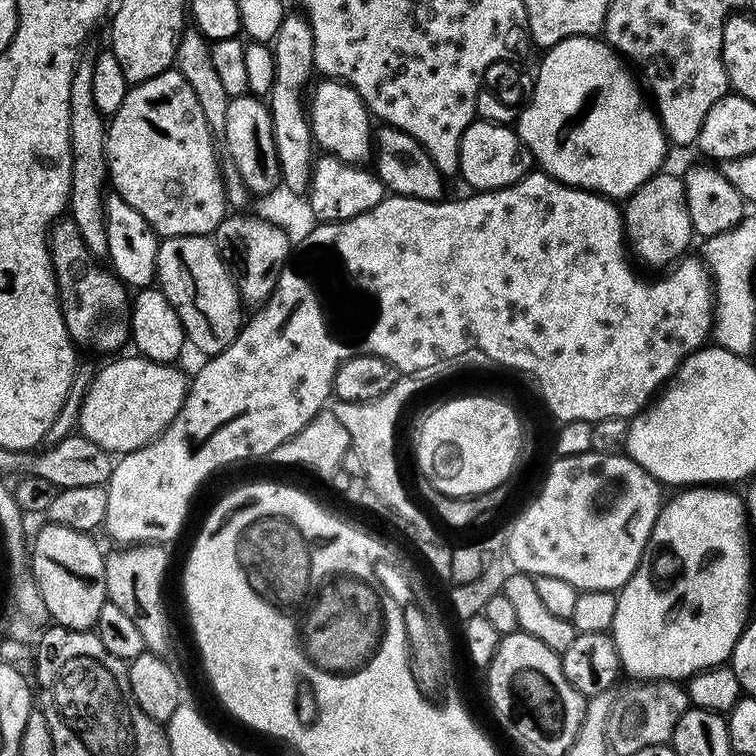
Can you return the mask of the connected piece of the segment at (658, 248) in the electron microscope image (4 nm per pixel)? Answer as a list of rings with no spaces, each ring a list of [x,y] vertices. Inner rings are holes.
[[[668,171],[656,172],[649,180],[642,182],[642,186],[638,186],[638,190],[634,190],[622,204],[625,237],[650,267],[659,270],[675,265],[691,249],[688,247],[694,241],[683,179]]]

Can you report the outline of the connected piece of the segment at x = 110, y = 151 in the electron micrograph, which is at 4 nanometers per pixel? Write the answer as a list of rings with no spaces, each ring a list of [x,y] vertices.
[[[169,70],[158,74],[149,80],[141,80],[139,83],[133,83],[129,87],[126,98],[122,98],[122,106],[107,121],[106,135],[104,138],[104,159],[108,162],[108,180],[110,188],[115,195],[122,197],[142,218],[146,218],[149,226],[156,231],[157,237],[165,236],[208,236],[215,233],[218,225],[223,222],[226,215],[226,203],[224,197],[223,178],[220,175],[220,160],[218,159],[218,144],[212,140],[210,126],[207,124],[206,116],[202,112],[202,106],[199,105],[198,97],[192,86],[180,72]]]

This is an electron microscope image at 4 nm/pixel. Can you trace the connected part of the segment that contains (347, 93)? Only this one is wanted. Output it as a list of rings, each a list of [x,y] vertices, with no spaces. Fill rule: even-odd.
[[[327,78],[319,82],[320,85],[317,83],[311,89],[310,99],[306,104],[308,123],[312,126],[313,141],[318,145],[321,153],[337,156],[347,164],[367,165],[374,156],[374,120],[368,107],[364,105],[360,95],[349,84]]]

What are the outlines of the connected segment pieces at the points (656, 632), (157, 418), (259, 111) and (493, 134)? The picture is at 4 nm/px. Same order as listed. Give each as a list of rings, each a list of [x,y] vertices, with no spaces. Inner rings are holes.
[[[688,486],[677,491],[673,500],[663,501],[658,518],[654,522],[654,530],[648,539],[648,550],[639,566],[634,570],[634,574],[619,589],[616,601],[618,610],[614,610],[614,622],[610,629],[612,641],[618,646],[618,658],[620,667],[625,673],[628,672],[636,682],[646,680],[674,680],[677,682],[687,682],[691,676],[696,676],[699,672],[704,672],[708,668],[718,668],[727,665],[732,659],[732,651],[738,642],[738,638],[744,632],[744,627],[748,625],[750,613],[748,613],[748,603],[752,600],[752,548],[748,545],[748,509],[743,495],[740,496],[728,486]]]
[[[139,354],[131,355],[109,359],[112,361],[101,372],[99,369],[93,375],[90,390],[80,407],[79,435],[102,446],[102,450],[106,450],[109,454],[133,452],[146,446],[150,441],[157,440],[182,410],[188,393],[189,377],[187,375],[184,377],[176,364],[159,364]]]
[[[255,94],[231,97],[229,109],[226,110],[226,140],[222,144],[226,149],[226,154],[234,160],[234,165],[242,176],[242,182],[245,183],[250,193],[262,197],[281,183],[280,163],[276,157],[276,134],[272,126],[272,113],[268,111],[267,103],[263,99],[259,100]]]
[[[479,118],[473,120],[460,139],[459,175],[472,190],[495,190],[517,184],[523,176],[533,171],[534,161],[528,147],[520,141],[520,133],[506,124],[491,124]]]

